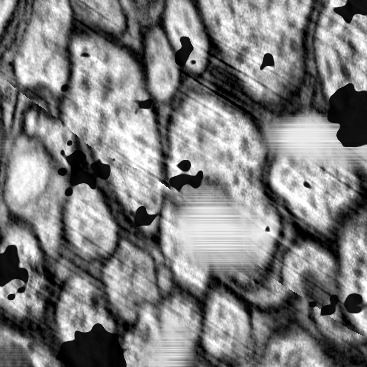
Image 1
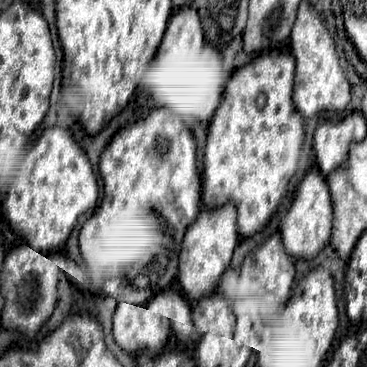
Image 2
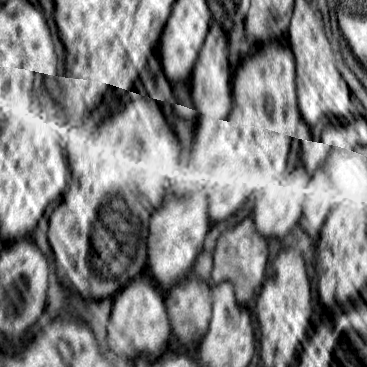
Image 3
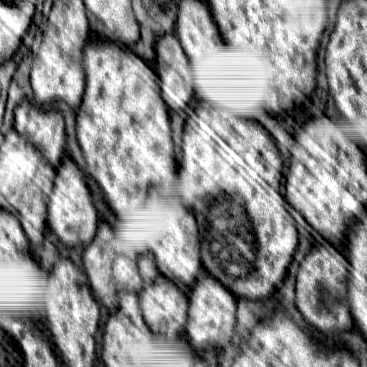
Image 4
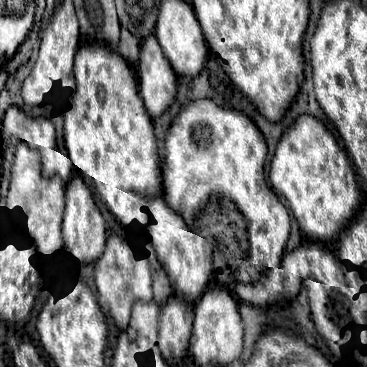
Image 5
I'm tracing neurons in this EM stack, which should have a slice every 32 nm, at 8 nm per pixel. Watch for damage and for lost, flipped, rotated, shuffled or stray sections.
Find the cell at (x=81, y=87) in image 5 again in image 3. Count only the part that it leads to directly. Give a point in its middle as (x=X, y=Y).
(x=245, y=148)

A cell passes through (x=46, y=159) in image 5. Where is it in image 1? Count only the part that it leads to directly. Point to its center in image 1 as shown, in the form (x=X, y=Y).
(x=58, y=134)

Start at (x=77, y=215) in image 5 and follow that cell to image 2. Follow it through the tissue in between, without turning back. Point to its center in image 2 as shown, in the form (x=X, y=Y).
(x=306, y=228)

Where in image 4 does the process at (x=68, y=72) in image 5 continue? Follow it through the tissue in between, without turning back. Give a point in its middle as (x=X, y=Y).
(x=57, y=74)

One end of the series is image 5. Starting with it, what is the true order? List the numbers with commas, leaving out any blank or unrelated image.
5, 2, 3, 1, 4

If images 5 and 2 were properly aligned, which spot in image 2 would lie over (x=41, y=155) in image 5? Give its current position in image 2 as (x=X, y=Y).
(x=351, y=150)

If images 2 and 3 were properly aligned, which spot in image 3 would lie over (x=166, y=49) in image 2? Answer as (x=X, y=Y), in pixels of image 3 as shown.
(x=172, y=31)

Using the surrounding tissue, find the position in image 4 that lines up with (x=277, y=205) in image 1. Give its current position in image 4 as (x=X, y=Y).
(x=294, y=215)

